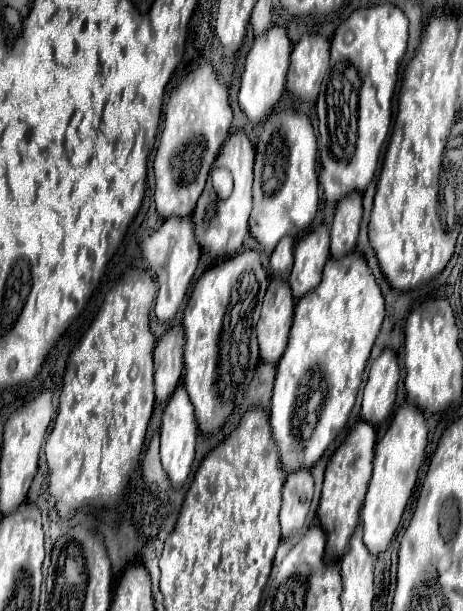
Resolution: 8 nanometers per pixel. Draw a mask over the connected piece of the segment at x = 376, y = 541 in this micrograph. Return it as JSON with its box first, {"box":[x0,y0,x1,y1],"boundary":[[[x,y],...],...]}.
{"box":[361,405,427,555],"boundary":[[[403,405],[391,419],[391,425],[385,433],[385,437],[375,447],[375,459],[373,459],[373,477],[369,481],[369,491],[365,495],[365,503],[361,509],[361,523],[365,529],[363,543],[367,545],[371,555],[383,553],[389,543],[395,537],[395,531],[401,523],[403,511],[407,507],[407,501],[413,493],[413,487],[417,483],[419,467],[425,459],[425,447],[427,447],[427,423],[423,413],[417,407]]]}

